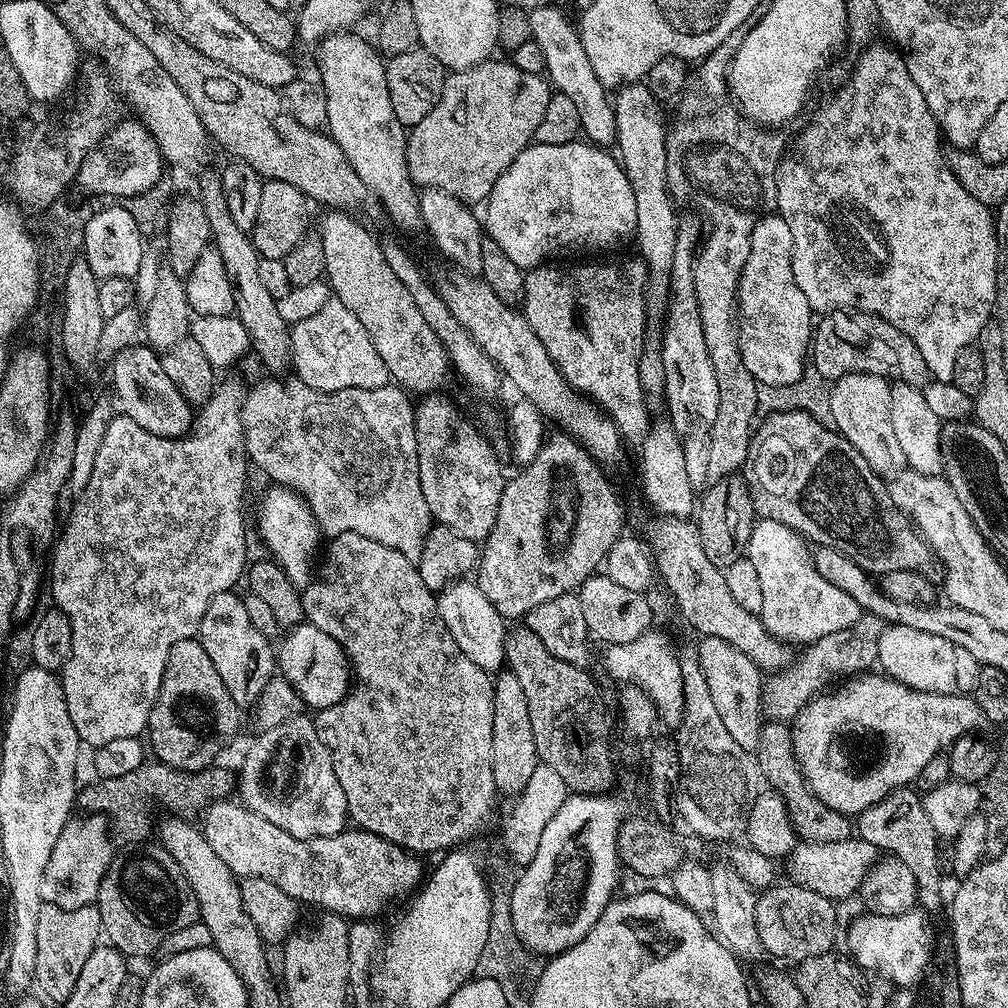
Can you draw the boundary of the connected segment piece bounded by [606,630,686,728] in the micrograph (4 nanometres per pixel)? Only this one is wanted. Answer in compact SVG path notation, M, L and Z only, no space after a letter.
M646 630L632 642L609 645L608 670L621 684L638 685L655 703L661 723L679 727L684 717L684 689L686 678L671 640L660 632Z

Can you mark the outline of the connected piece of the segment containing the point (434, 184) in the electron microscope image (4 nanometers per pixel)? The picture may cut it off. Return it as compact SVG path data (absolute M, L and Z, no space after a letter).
M489 58L478 67L468 68L465 72L452 72L445 75L444 89L440 95L439 102L434 106L434 110L430 110L430 114L426 114L426 118L422 118L422 122L411 125L408 132L408 149L406 150L408 177L421 189L445 192L469 206L477 206L476 204L483 205L487 201L488 195L494 190L498 178L502 178L502 174L506 174L506 170L518 158L518 154L522 154L522 150L535 141L538 122L542 122L542 114L546 114L546 106L552 101L554 95L553 89L543 75L526 73L507 59L506 61L496 59Z

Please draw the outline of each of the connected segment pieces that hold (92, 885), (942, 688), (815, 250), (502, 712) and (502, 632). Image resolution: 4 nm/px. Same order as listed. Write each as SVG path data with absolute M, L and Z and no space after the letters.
M80 814L68 821L54 843L50 862L47 863L43 875L41 894L43 903L74 910L78 906L86 906L95 901L100 892L102 878L114 859L109 821L108 816L101 814Z
M889 623L878 642L879 667L893 680L919 692L956 692L954 654L957 647L938 634L926 634L910 626Z
M873 43L873 44L872 44L872 45L871 45L871 46L868 46L868 47L872 47L872 46L873 46L873 48L868 48L868 49L866 49L866 50L865 50L865 52L864 52L864 53L862 53L862 54L861 54L861 56L860 56L860 61L858 61L858 62L857 62L857 64L856 64L856 69L854 69L854 70L853 70L853 72L852 72L852 77L850 77L850 78L849 78L849 80L848 80L848 81L846 81L846 82L845 82L845 84L844 84L844 85L842 85L842 86L841 86L841 88L840 88L840 89L838 89L838 90L837 90L837 92L836 92L836 97L834 97L834 98L833 98L833 100L832 100L832 101L830 101L830 102L829 102L829 104L824 104L824 105L822 105L822 106L821 106L821 108L820 108L820 109L818 109L818 110L817 110L817 112L816 112L816 117L814 117L814 118L813 118L813 120L812 120L812 121L810 121L810 122L809 122L809 124L808 124L808 125L806 125L806 126L805 126L805 128L804 128L804 129L802 129L802 130L801 130L801 132L800 132L800 133L798 133L798 134L797 134L797 136L796 136L796 141L794 141L794 142L793 142L793 144L792 144L792 149L790 149L790 150L789 150L789 152L788 152L788 157L786 157L786 156L784 156L784 157L783 157L783 159L781 159L781 160L780 160L780 161L779 161L779 164L778 164L778 166L777 166L777 200L776 200L776 205L775 205L775 211L776 211L776 212L777 212L777 213L778 213L778 215L780 215L780 216L781 216L781 218L783 218L783 220L784 220L784 221L785 221L785 222L786 222L786 226L790 226L790 238L791 238L791 239L792 239L792 269L793 269L793 270L794 270L794 278L795 278L795 279L796 279L796 281L797 281L797 282L798 282L798 286L799 286L799 287L800 287L800 289L801 289L801 290L802 290L802 294L806 294L806 302L807 302L807 303L808 303L808 304L809 304L809 306L811 306L811 308L812 308L812 309L813 309L813 310L815 310L815 311L816 311L816 312L817 312L817 313L820 313L820 314L827 314L827 313L830 313L830 312L834 312L834 311L837 311L837 310L851 310L851 311L852 311L852 312L853 312L853 313L857 313L857 312L866 312L866 313L868 313L868 315L870 315L870 316L879 316L879 317L880 317L880 319L882 319L882 320L885 320L885 321L886 321L886 322L890 322L890 323L891 323L891 324L892 324L892 325L893 325L893 326L895 326L895 328L897 328L897 329L898 329L898 330L902 330L902 334L906 334L906 335L907 335L907 336L909 336L909 338L911 338L911 340L912 340L912 341L913 341L913 342L914 342L914 346L918 346L918 350L919 350L919 351L920 351L920 353L921 353L921 354L922 354L922 358L923 358L923 359L924 359L924 361L925 361L925 362L926 362L926 366L927 366L927 367L928 367L928 370L929 370L929 373L930 373L930 376L931 376L931 379L932 379L932 380L946 380L946 381L951 381L951 379L952 379L952 375L953 375L953 374L954 374L954 362L955 362L955 361L956 361L956 360L957 360L957 358L958 358L958 354L962 354L962 350L963 350L963 349L964 349L964 348L966 348L966 347L969 347L969 345L971 345L971 344L972 344L972 343L973 343L973 342L976 342L976 341L979 341L979 339L980 339L980 331L981 331L981 330L982 330L982 326L986 326L986 325L987 325L987 324L989 324L989 323L990 323L990 321L991 321L991 320L992 320L992 319L993 319L993 316L994 316L994 309L995 309L995 306L996 306L996 286L997 286L997 283L998 283L998 281L999 281L999 279L1000 279L1000 243L999 243L999 242L998 242L998 238L997 238L997 237L996 237L996 222L995 222L995 219L994 219L994 212L993 212L993 209L992 209L992 208L991 208L991 207L989 207L989 205L986 205L986 204L983 204L983 203L982 203L982 202L978 202L978 198L974 198L974 197L973 197L973 196L972 196L972 195L971 195L971 194L969 194L969 193L968 193L968 191L966 191L966 190L965 190L965 189L964 189L964 187L962 187L962 185L961 185L961 184L960 184L960 179L959 179L959 178L958 178L958 177L956 177L956 176L955 176L955 175L954 175L954 173L952 173L952 169L951 169L951 167L949 167L949 165L948 165L948 164L947 164L947 163L946 163L946 156L945 156L945 160L944 160L944 152L943 152L943 150L942 150L942 149L940 149L940 144L941 144L941 145L942 145L942 133L941 133L941 130L940 130L940 126L939 126L939 124L937 124L937 122L936 122L936 119L935 119L935 118L934 118L934 114L933 114L933 113L932 113L932 111L931 111L931 110L930 110L930 106L926 106L926 98L922 98L922 90L918 90L918 86L917 86L917 85L916 85L916 83L915 83L915 82L914 82L914 78L910 78L910 74L909 74L909 73L908 73L908 67L907 67L907 66L906 66L906 62L905 62L905 61L904 61L904 58L903 58L903 56L901 56L901 55L900 55L900 53L899 53L899 51L897 51L897 49L896 49L896 48L895 48L895 47L892 47L892 46L889 46L889 45L888 45L888 44L887 44L887 43L885 43L885 44L886 44L886 45L884 45L884 44L876 44L876 45L875 45L875 44L876 44L876 43Z
M504 670L494 680L494 754L492 769L497 793L504 792L509 798L520 795L538 765L536 747L534 746L534 730L530 726L530 706L526 706L526 694L522 690L518 678L510 670Z
M457 578L451 581L439 593L436 608L440 612L440 621L446 626L454 642L458 642L458 650L462 650L462 654L466 654L466 658L470 658L474 666L489 674L496 674L506 664L504 651L510 628L509 625L504 625L507 624L505 616L498 614L490 598L482 594L479 583L472 581L471 584L470 581L471 579L468 578Z

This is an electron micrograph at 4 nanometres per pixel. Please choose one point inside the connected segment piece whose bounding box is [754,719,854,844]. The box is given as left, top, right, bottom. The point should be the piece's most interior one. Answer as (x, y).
(814, 822)

